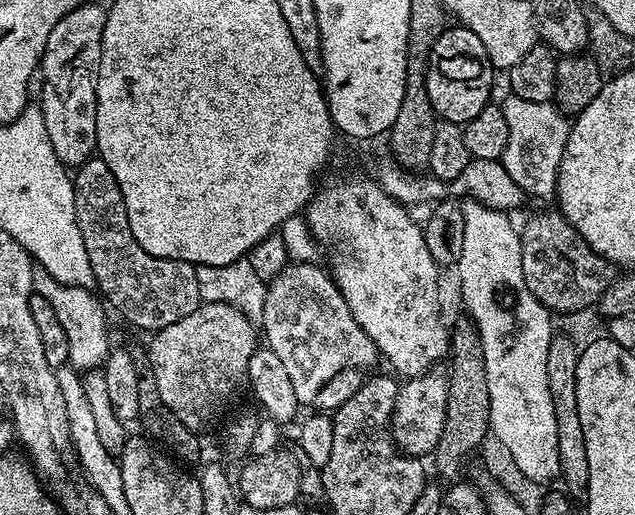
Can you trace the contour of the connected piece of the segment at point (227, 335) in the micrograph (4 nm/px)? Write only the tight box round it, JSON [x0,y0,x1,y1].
[149,303,259,433]

